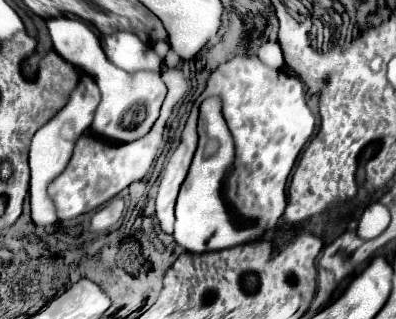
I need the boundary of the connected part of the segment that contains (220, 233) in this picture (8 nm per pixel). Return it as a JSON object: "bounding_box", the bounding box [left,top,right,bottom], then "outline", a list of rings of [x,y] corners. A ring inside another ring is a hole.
{"bounding_box":[173,97,265,253],"outline":[[[217,97],[205,99],[201,103],[197,133],[199,133],[199,147],[193,157],[187,179],[181,185],[175,205],[175,233],[173,233],[175,241],[189,253],[207,253],[259,239],[265,231],[257,225],[237,227],[231,221],[225,203],[221,199],[221,181],[233,163],[233,137],[223,121],[221,101]]]}

